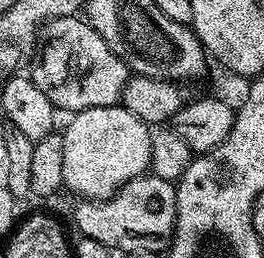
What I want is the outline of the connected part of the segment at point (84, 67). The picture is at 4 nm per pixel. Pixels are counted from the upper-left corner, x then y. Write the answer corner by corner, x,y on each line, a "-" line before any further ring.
81,16
61,17
45,26
40,48
36,53
38,66
32,79
48,99
52,99
55,110
67,109
73,115
92,107
108,107
119,104
126,82
132,74
126,64
104,43
104,39

